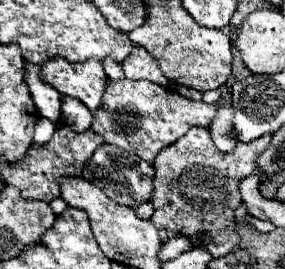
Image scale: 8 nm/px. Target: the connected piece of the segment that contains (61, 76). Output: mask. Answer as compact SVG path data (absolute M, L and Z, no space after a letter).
M62 57L42 63L42 79L62 95L80 99L90 113L96 113L106 91L106 73L100 61L70 63Z

